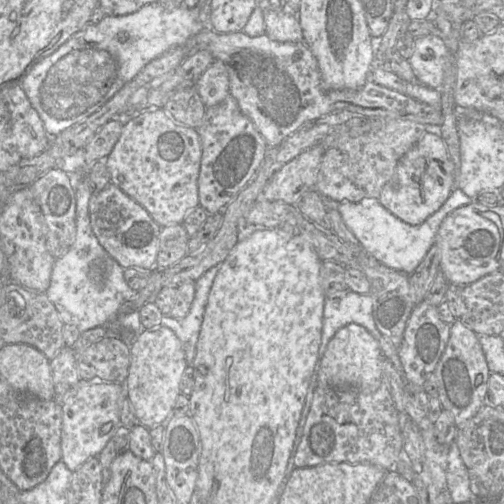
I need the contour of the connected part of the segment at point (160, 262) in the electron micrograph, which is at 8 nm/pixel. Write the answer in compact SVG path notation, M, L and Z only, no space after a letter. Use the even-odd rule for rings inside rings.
M183 224L162 227L159 235L156 267L165 269L184 258L188 253L189 239Z

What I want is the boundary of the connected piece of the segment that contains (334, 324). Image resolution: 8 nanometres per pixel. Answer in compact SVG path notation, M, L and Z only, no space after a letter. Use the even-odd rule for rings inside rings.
M349 289L337 291L326 296L323 310L323 325L318 359L312 375L318 381L318 372L328 342L335 333L349 323L365 327L378 341L383 356L391 361L395 369L403 376L403 366L389 338L377 328L373 317L373 302L369 294L360 294Z

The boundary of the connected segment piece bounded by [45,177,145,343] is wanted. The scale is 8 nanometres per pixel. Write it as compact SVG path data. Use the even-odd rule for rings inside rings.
M86 177L76 190L76 235L68 252L55 260L51 280L46 295L54 304L64 324L74 325L82 333L95 327L105 326L117 330L121 337L133 342L142 330L140 312L134 310L128 314L119 314L119 308L135 298L137 291L131 289L124 279L122 268L100 245L92 231L89 216L89 200L92 185ZM94 264L104 266L103 271L94 268Z

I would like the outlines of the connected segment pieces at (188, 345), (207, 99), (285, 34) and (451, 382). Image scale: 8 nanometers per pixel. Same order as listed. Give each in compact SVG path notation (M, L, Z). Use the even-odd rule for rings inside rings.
M221 264L211 267L195 281L195 297L188 314L184 318L175 318L170 314L164 315L162 318L162 326L173 330L181 341L188 366L193 365L196 356L197 343L209 293L220 267Z
M214 60L196 80L195 88L206 108L224 101L230 95L229 77L225 64L220 60Z
M264 7L265 33L278 42L303 42L303 33L297 14L275 11Z
M455 320L450 325L450 337L438 361L435 374L438 379L438 398L442 408L453 414L458 429L459 426L474 417L481 406L487 402L490 375L476 333L459 320Z

